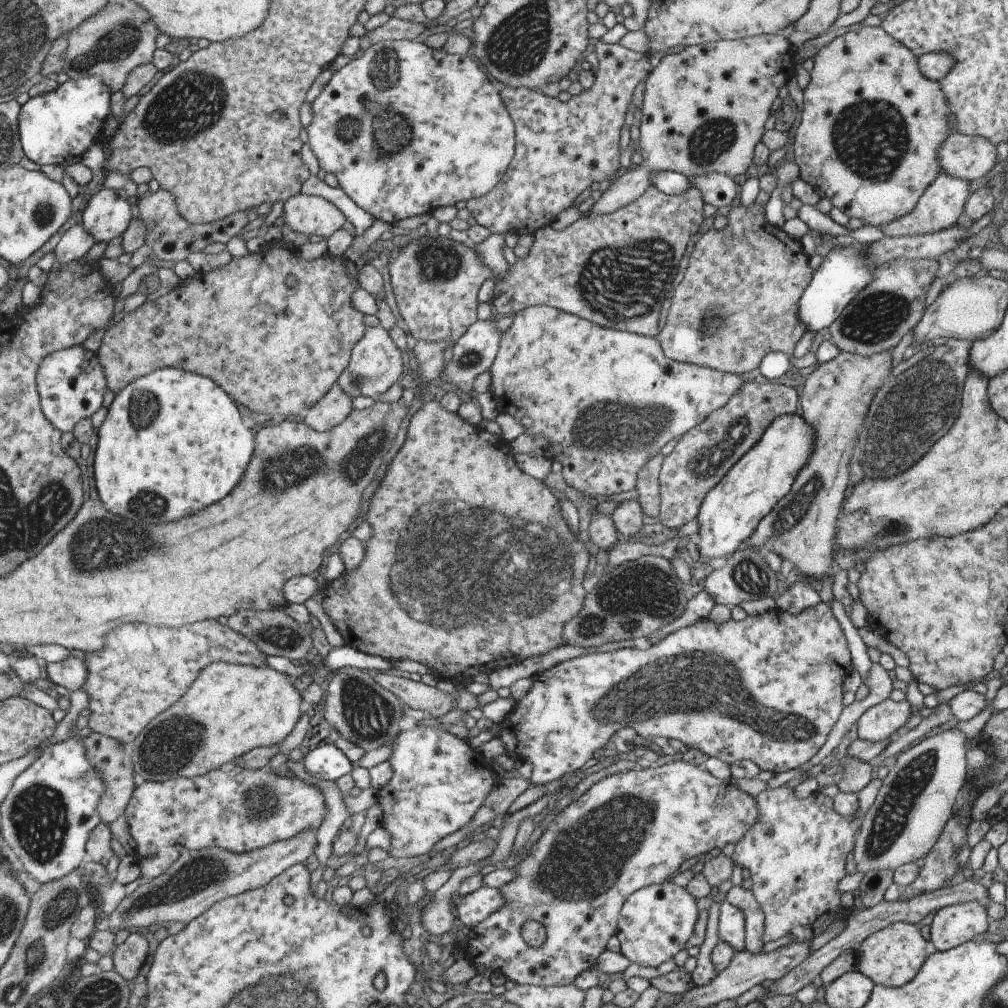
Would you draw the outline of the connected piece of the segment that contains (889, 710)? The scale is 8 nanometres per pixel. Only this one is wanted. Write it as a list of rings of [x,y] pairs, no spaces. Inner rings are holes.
[[[890,698],[869,707],[856,722],[859,738],[868,741],[891,740],[897,731],[903,731],[903,724],[909,718],[909,704],[906,699],[893,702]]]

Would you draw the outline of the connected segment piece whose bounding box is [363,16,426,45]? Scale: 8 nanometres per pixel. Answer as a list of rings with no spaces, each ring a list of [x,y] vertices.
[[[395,16],[388,18],[387,22],[383,25],[374,28],[370,32],[365,32],[363,36],[371,45],[387,41],[412,41],[426,28],[425,24],[421,22],[407,22],[407,20],[399,20]]]

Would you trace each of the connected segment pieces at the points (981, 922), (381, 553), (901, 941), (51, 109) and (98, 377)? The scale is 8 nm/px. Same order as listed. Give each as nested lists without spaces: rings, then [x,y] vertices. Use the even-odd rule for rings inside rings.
[[[967,901],[935,911],[929,925],[929,938],[937,951],[944,951],[985,934],[989,920],[982,903]]]
[[[433,400],[415,406],[410,413],[405,438],[391,459],[382,481],[371,493],[366,511],[366,522],[371,526],[371,537],[363,542],[364,555],[354,571],[343,572],[327,582],[322,592],[322,610],[342,636],[344,644],[361,652],[381,656],[391,661],[409,659],[430,668],[433,676],[463,684],[477,673],[489,673],[503,665],[512,665],[527,657],[540,655],[562,644],[562,628],[581,608],[587,584],[583,574],[587,566],[587,546],[569,531],[559,511],[559,502],[542,481],[523,473],[514,461],[509,444],[491,436],[479,426],[470,425],[455,413],[448,413]]]
[[[897,921],[868,934],[856,950],[856,970],[874,985],[900,987],[918,973],[925,960],[925,940],[912,924]]]
[[[101,77],[69,78],[55,90],[31,97],[20,112],[20,135],[24,153],[39,166],[69,166],[79,161],[81,154],[95,142],[103,141],[101,126],[111,112],[111,94],[114,92],[101,82]]]
[[[84,344],[70,346],[55,351],[45,358],[38,370],[38,391],[42,398],[42,409],[45,416],[62,432],[73,432],[75,425],[83,419],[93,416],[101,404],[105,390],[108,389],[108,380],[98,353],[90,351]]]

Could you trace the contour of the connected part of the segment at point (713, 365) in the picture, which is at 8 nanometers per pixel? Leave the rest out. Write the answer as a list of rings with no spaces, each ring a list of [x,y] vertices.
[[[754,202],[748,210],[744,210],[741,204],[739,204],[739,206],[732,208],[725,218],[727,219],[727,226],[723,230],[714,230],[712,228],[697,240],[693,251],[690,252],[683,278],[673,292],[665,324],[663,324],[663,328],[654,337],[662,348],[663,354],[668,359],[677,361],[678,363],[689,363],[698,367],[709,367],[710,369],[740,375],[753,370],[753,368],[757,368],[763,356],[768,352],[780,352],[788,357],[792,356],[795,344],[799,342],[804,333],[804,326],[799,324],[798,321],[798,300],[803,289],[809,284],[809,279],[813,271],[808,267],[807,262],[809,257],[803,251],[800,242],[789,236],[781,228],[779,222],[766,220],[763,208],[756,206]]]

